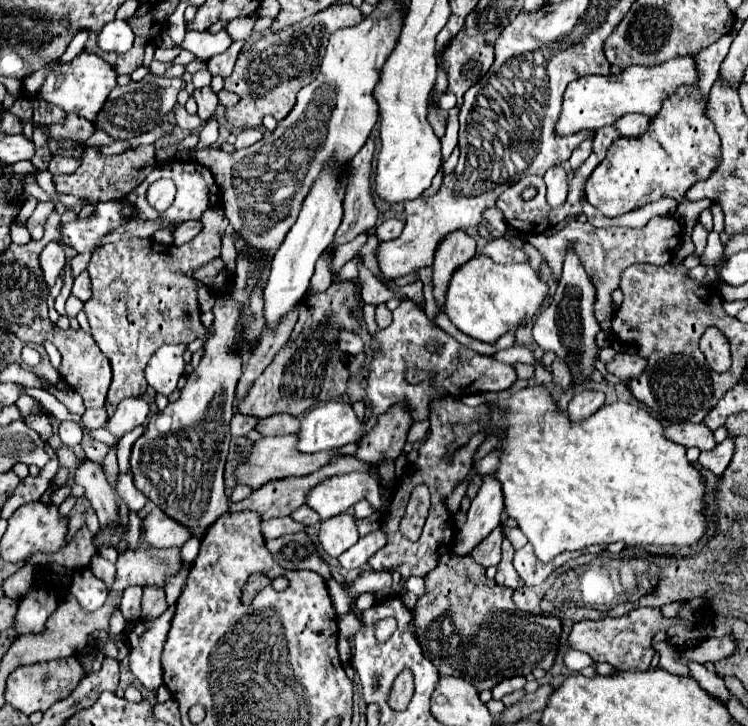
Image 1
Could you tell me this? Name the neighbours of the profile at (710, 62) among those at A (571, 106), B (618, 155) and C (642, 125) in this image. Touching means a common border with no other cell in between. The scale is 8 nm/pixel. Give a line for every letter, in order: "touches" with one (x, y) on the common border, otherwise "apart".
A: touches (697, 69)
B: touches (699, 92)
C: apart

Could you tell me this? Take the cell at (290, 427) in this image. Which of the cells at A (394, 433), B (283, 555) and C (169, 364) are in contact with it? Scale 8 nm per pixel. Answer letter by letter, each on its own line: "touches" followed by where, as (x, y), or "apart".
A: apart
B: apart
C: apart

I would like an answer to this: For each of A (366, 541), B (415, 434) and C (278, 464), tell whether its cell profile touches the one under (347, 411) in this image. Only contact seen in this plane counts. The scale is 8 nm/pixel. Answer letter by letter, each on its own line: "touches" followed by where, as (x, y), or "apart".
A: apart
B: apart
C: touches (312, 451)

